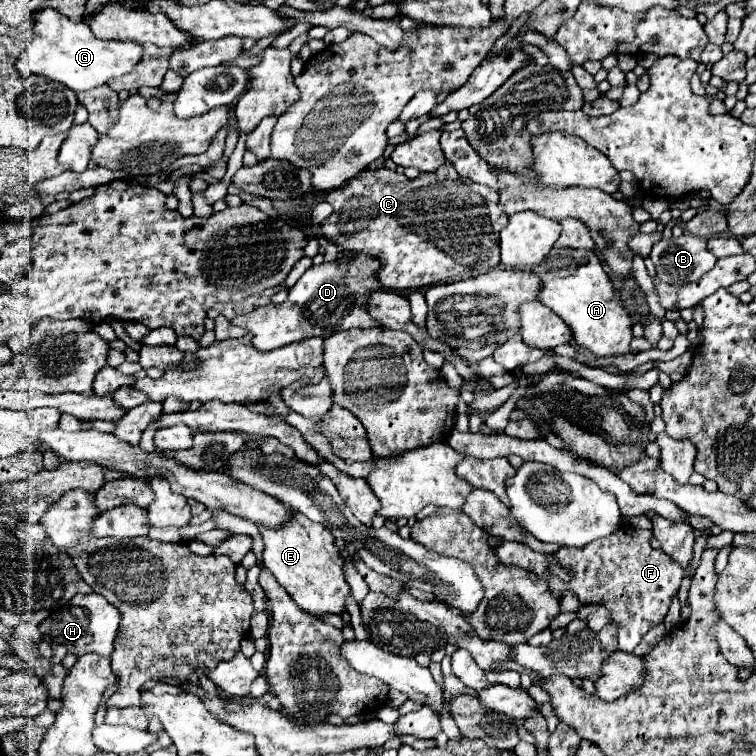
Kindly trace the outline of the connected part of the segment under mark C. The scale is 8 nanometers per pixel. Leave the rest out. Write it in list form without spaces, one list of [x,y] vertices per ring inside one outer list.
[[[441,165],[437,171],[433,173],[421,173],[421,177],[417,179],[407,179],[403,173],[391,171],[387,167],[375,169],[375,171],[361,171],[357,177],[353,177],[351,181],[347,181],[347,185],[329,191],[325,201],[329,201],[333,205],[333,213],[319,225],[321,229],[321,237],[325,237],[327,241],[335,243],[345,255],[371,255],[371,257],[379,257],[379,271],[377,271],[377,279],[385,289],[393,289],[393,291],[403,291],[403,289],[419,289],[419,287],[431,287],[437,283],[447,283],[447,281],[459,281],[463,277],[473,277],[475,273],[487,273],[489,269],[499,265],[499,233],[501,229],[507,225],[507,215],[501,213],[499,209],[499,193],[491,187],[479,185],[475,181],[467,181],[463,179],[453,165]]]

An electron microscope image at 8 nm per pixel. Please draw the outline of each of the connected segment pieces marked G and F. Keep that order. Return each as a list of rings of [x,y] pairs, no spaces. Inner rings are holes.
[[[55,9],[35,11],[33,39],[29,47],[15,59],[15,69],[27,77],[29,73],[59,81],[75,91],[87,91],[103,85],[113,77],[121,77],[139,63],[141,45],[131,41],[103,41],[95,37],[85,21],[71,21]]]
[[[623,525],[611,535],[595,539],[583,549],[561,547],[555,553],[539,553],[525,543],[503,541],[501,545],[493,547],[493,553],[503,565],[521,567],[541,577],[557,597],[573,591],[581,603],[601,603],[603,607],[607,607],[611,613],[611,623],[617,625],[619,649],[633,653],[649,627],[657,625],[665,617],[685,573],[685,569],[677,561],[653,549],[651,539],[653,533],[649,529]],[[551,563],[559,563],[563,569],[567,569],[571,573],[571,581],[563,581],[559,575],[555,575],[551,571]]]

